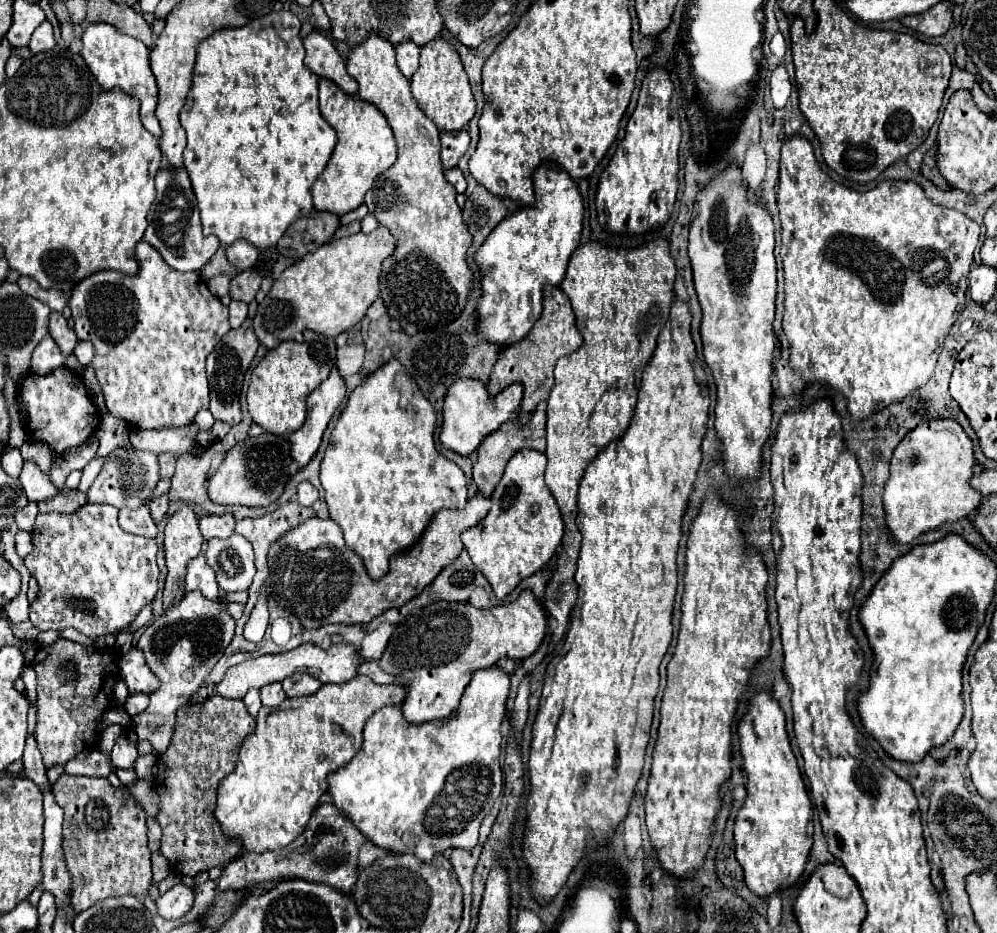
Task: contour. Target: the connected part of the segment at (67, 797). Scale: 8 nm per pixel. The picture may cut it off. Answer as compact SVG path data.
M61 774L53 784L53 796L57 804L65 810L63 820L63 854L73 878L73 906L75 912L83 912L95 902L113 896L137 896L143 898L149 890L151 882L151 852L147 848L147 826L145 826L145 810L141 804L129 794L129 790L115 788L107 778L87 778L87 776L71 776Z

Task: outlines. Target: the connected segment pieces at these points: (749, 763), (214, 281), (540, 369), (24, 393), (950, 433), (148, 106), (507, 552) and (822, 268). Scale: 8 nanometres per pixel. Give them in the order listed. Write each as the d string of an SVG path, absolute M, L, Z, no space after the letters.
M757 692L751 698L749 712L739 724L739 740L743 752L743 768L747 774L747 800L735 820L735 856L743 868L747 888L759 898L767 900L771 894L795 886L805 870L813 846L813 806L801 770L797 766L797 758L789 744L785 714L773 700L771 692Z
M215 276L215 278L211 278L209 282L207 282L207 286L209 286L209 290L215 294L215 296L225 296L225 294L229 294L229 282L231 282L231 276Z
M545 286L543 288L543 314L541 314L541 318L535 322L533 330L521 342L505 346L501 350L499 360L495 362L495 366L491 370L491 380L487 384L489 394L499 394L509 384L521 382L525 388L525 396L523 396L521 412L517 416L523 422L527 422L529 416L533 414L535 406L539 402L547 400L547 396L549 396L549 386L543 386L543 382L555 382L553 368L555 368L557 358L575 352L581 346L581 342L583 342L583 336L575 326L575 314L573 314L573 308L571 308L567 294L559 286Z
M57 368L47 376L29 374L21 382L19 396L25 412L29 414L27 434L33 440L53 448L57 454L63 454L65 450L83 444L99 428L101 416L91 396L87 394L83 378L75 372L67 372L67 368Z
M931 420L913 428L893 452L891 474L883 490L885 524L889 528L889 536L899 544L909 544L919 534L937 530L943 524L957 522L961 518L971 516L981 502L981 492L969 486L969 478L973 476L975 464L977 462L973 456L973 442L955 420Z
M99 22L99 24L91 24L83 30L81 34L81 56L85 60L85 64L89 66L89 70L93 72L93 76L97 78L97 82L105 88L105 90L111 90L111 88L121 88L123 92L139 98L141 102L141 122L143 126L159 138L159 120L155 118L155 106L157 106L157 82L155 82L155 76L151 72L151 66L149 66L149 48L137 40L137 38L131 38L119 30L115 30L111 24L105 24L105 22Z
M531 448L519 450L509 460L503 478L493 492L489 514L477 526L461 534L465 550L473 564L485 574L497 598L505 598L523 578L539 572L561 544L563 518L551 490L543 482L545 466L545 454Z
M795 134L787 138L781 146L781 162L779 162L779 192L777 192L777 206L781 216L781 258L783 258L783 270L785 270L785 314L783 314L783 330L793 346L791 350L791 366L795 372L799 372L807 382L825 380L829 386L841 390L849 402L849 412L853 422L865 420L875 410L881 410L893 402L903 400L907 394L911 394L915 388L923 386L935 368L937 354L943 348L945 336L949 334L951 326L959 318L965 306L965 292L967 292L967 276L973 264L973 252L979 242L979 224L971 218L963 216L961 212L955 212L951 208L943 208L937 204L931 204L927 200L923 188L915 184L913 180L883 180L875 188L857 192L851 188L845 188L831 180L821 166L815 160L813 146L807 138Z

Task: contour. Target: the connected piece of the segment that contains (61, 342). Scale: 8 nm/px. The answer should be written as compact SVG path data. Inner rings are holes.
M51 312L49 334L51 334L53 340L57 342L59 350L63 352L63 356L71 356L71 354L73 354L73 348L77 346L77 336L75 336L75 332L67 326L67 320L63 318L63 314Z

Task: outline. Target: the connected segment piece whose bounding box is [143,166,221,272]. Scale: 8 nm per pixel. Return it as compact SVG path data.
M165 166L157 174L157 198L147 214L147 230L143 240L149 242L153 248L159 250L163 260L175 268L175 270L191 270L201 272L201 268L211 260L211 256L217 252L219 238L217 236L203 236L201 232L201 218L199 208L195 202L195 194L191 190L191 182L187 176L187 170Z

